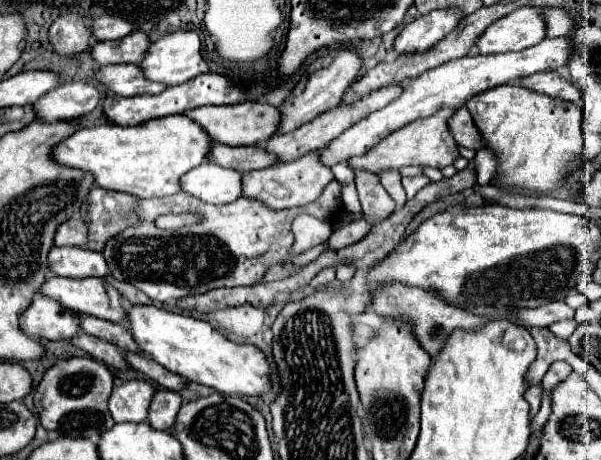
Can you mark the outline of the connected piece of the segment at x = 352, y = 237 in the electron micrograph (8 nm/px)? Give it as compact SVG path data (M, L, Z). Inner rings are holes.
M360 218L360 220L354 220L352 224L342 226L340 230L334 230L332 236L328 238L328 244L330 244L332 250L338 250L338 248L344 248L344 246L360 242L370 230L372 230L370 222L364 220L364 218Z

